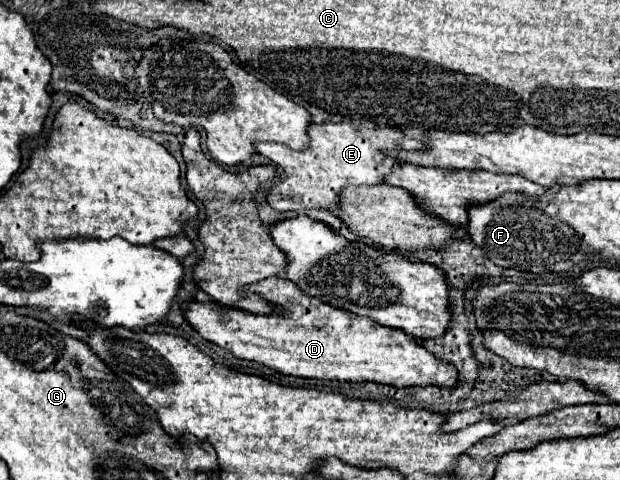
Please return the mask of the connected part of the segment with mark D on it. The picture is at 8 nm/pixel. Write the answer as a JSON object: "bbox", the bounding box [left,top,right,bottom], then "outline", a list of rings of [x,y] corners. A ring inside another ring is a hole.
{"bbox":[183,277,459,389],"outline":[[[285,277],[263,279],[249,287],[249,291],[259,293],[269,303],[283,305],[289,315],[253,315],[239,309],[193,301],[183,305],[187,321],[197,327],[203,339],[217,343],[235,357],[259,361],[283,375],[375,381],[395,387],[437,385],[453,389],[459,383],[459,371],[455,365],[441,361],[403,329],[385,327],[367,317],[355,317],[343,309],[335,309],[317,297],[309,297]]]}

